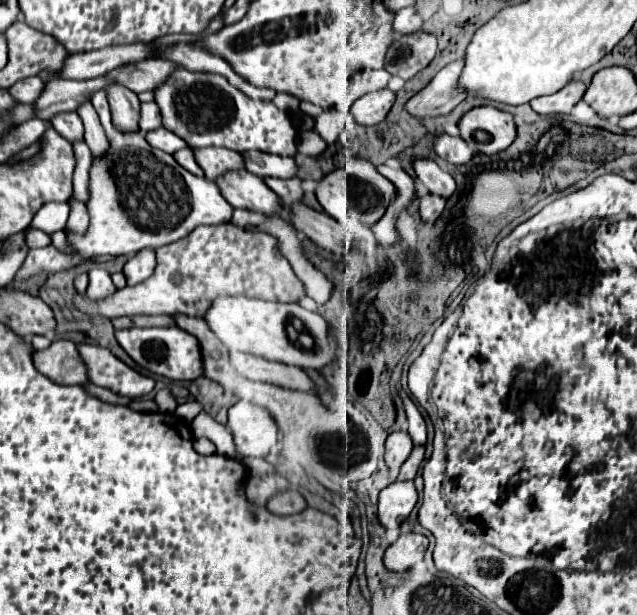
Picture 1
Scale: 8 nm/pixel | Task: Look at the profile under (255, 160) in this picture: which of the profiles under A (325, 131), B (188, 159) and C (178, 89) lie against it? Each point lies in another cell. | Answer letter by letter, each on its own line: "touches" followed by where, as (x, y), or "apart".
A: apart
B: apart
C: touches (268, 153)

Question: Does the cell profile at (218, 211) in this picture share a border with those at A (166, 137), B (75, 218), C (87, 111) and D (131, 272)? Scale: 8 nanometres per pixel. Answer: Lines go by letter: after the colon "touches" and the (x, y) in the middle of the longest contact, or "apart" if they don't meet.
A: touches (156, 147)
B: touches (87, 224)
C: touches (102, 128)
D: touches (141, 249)

